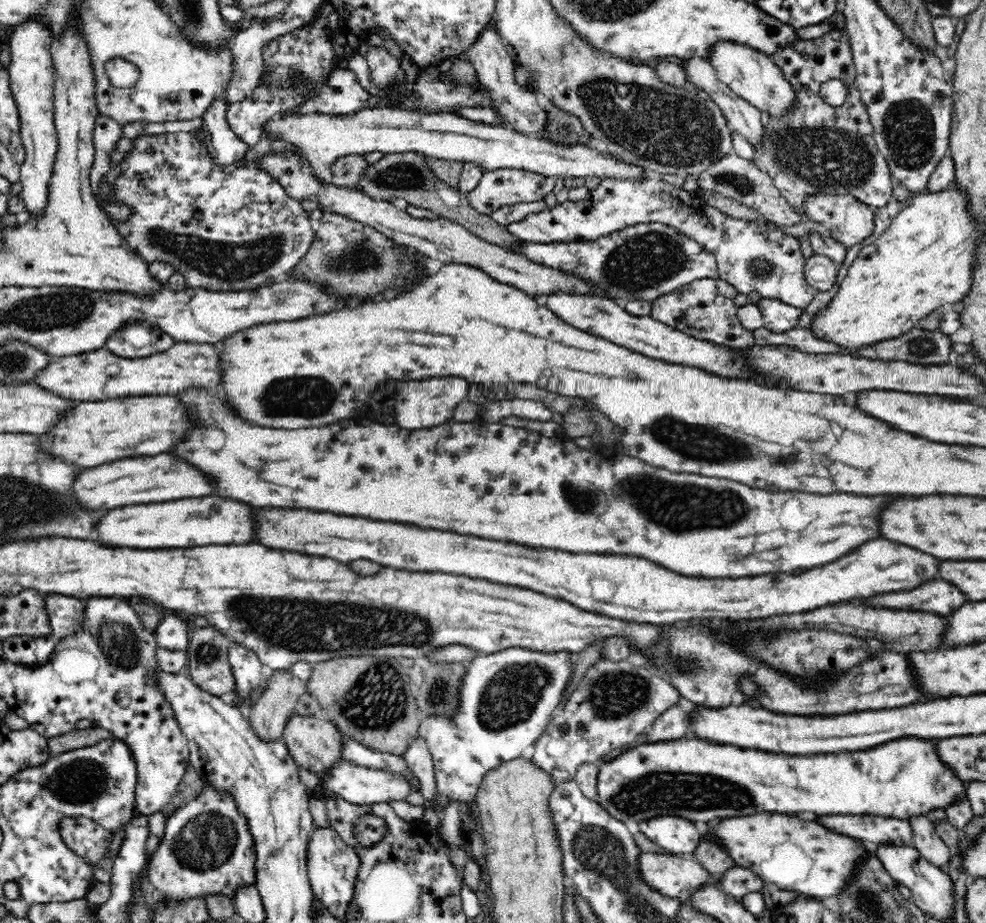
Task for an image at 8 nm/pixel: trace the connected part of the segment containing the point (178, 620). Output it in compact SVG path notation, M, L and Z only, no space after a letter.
M175 613L166 615L153 634L158 647L171 651L186 651L192 629L189 618Z

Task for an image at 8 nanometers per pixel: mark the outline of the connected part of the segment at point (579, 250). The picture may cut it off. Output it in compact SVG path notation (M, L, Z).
M659 223L628 226L620 231L612 232L608 236L597 237L596 240L589 241L564 241L548 244L522 241L522 244L512 246L511 250L536 261L536 264L575 273L584 281L600 287L606 293L606 298L620 303L630 299L653 301L655 298L691 282L700 279L719 278L717 262L712 253L706 252L693 238Z

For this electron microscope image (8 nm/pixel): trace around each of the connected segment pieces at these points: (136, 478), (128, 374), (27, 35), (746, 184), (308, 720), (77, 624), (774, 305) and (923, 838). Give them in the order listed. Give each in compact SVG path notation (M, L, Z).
M170 454L144 456L144 458L124 458L112 464L102 464L98 468L82 470L72 484L78 502L90 510L112 510L128 504L150 504L164 500L180 500L184 496L210 496L212 484L204 480L202 472L196 472L184 460L176 460Z
M175 342L166 352L135 359L116 356L103 347L83 355L53 358L46 368L40 369L29 382L61 396L62 399L82 401L101 401L133 396L174 396L182 389L193 386L216 388L220 384L220 368L216 368L216 344L196 342Z
M37 20L17 25L9 42L11 62L6 71L9 88L19 110L19 133L25 148L24 162L19 168L19 180L22 183L20 194L24 197L27 212L31 213L40 213L41 209L45 208L49 177L58 148L53 109L56 75L49 51L51 43L49 29Z
M735 152L727 154L722 160L716 161L706 171L696 176L699 188L716 191L728 198L754 209L766 221L780 227L795 227L802 221L802 216L788 203L787 197L776 187L772 177L764 172L756 163L740 158Z
M294 714L284 727L282 741L287 744L288 751L298 766L317 774L320 778L327 776L334 770L340 760L343 760L343 740L342 733L336 728L334 723L321 720L312 716L300 716Z
M44 595L44 605L52 636L66 639L82 630L86 622L86 604L72 596Z
M761 298L757 302L765 327L776 333L791 331L800 322L801 309L790 306L781 300Z
M918 815L907 821L912 827L913 847L917 848L928 862L937 867L947 866L953 851L940 838L934 823L926 815Z

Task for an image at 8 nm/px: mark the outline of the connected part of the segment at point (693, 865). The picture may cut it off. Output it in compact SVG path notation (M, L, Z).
M641 852L639 869L653 889L683 902L712 881L707 869L693 856Z

